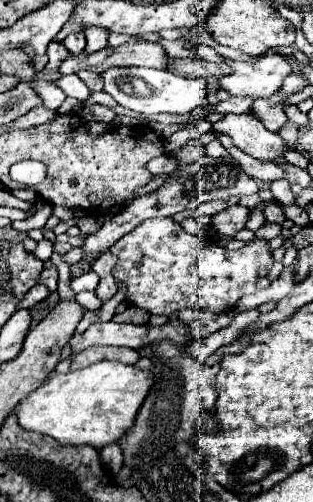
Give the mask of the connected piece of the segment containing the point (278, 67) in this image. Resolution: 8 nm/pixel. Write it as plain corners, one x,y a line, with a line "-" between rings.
268,51
264,57
256,59
254,63
244,61
230,61
232,67
230,75
220,79
224,91
232,97
270,97
282,89
284,79
294,71
292,65
278,53

